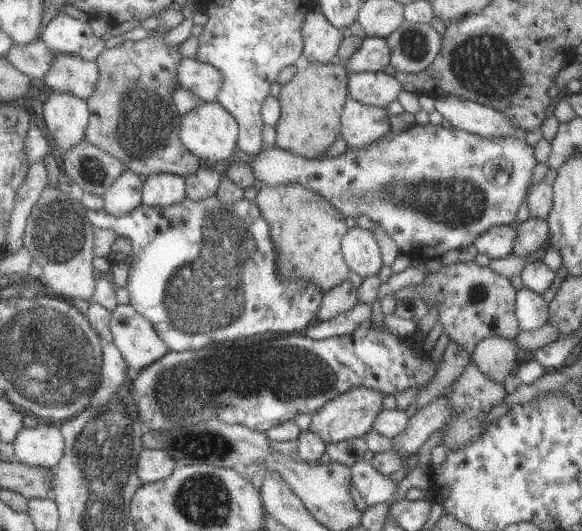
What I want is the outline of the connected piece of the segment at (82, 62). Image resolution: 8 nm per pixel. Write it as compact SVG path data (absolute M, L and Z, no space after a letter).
M63 51L55 52L53 62L44 76L49 89L71 93L85 101L95 92L98 78L99 67L95 61Z

